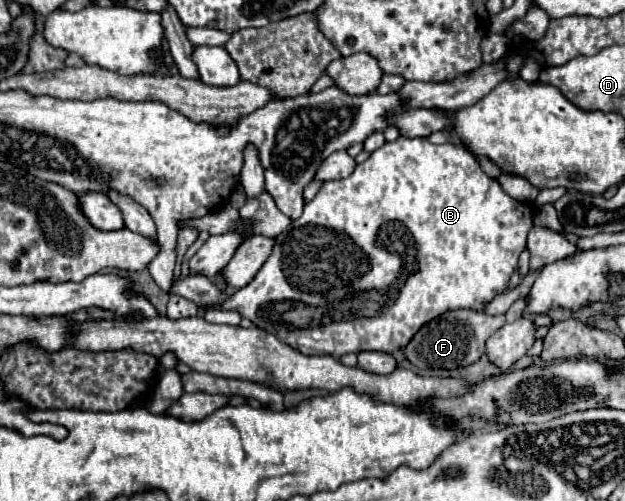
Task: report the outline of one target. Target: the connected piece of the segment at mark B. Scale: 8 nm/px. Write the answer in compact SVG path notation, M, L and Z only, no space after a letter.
M400 136L394 142L386 142L382 148L370 154L370 158L356 166L356 170L344 178L344 180L332 180L326 182L316 198L304 206L304 212L300 218L292 220L290 226L276 236L274 250L270 258L264 262L264 266L258 270L258 274L252 278L250 284L244 288L232 290L232 294L220 302L206 306L210 310L234 310L244 318L250 318L258 328L274 334L278 340L290 344L302 354L330 354L334 358L340 358L348 352L362 352L362 350L378 350L378 352L394 352L406 346L410 338L432 318L438 314L444 314L446 310L458 310L458 308L470 308L470 310L482 310L486 302L490 302L494 296L502 294L508 286L508 280L518 264L520 252L526 248L526 236L532 228L532 208L530 204L518 202L510 198L496 180L490 180L476 158L462 146L454 144L430 144L426 138L408 138Z

